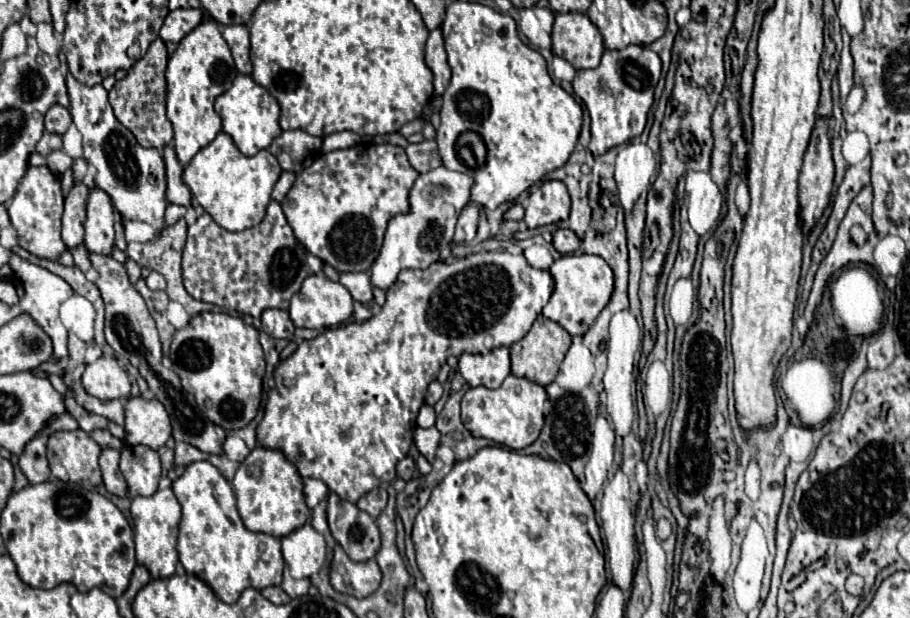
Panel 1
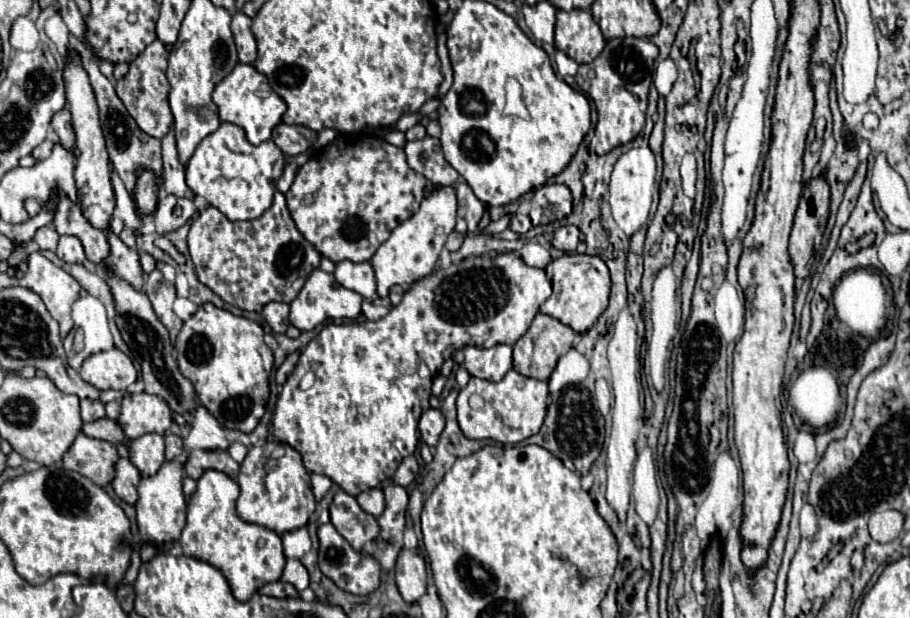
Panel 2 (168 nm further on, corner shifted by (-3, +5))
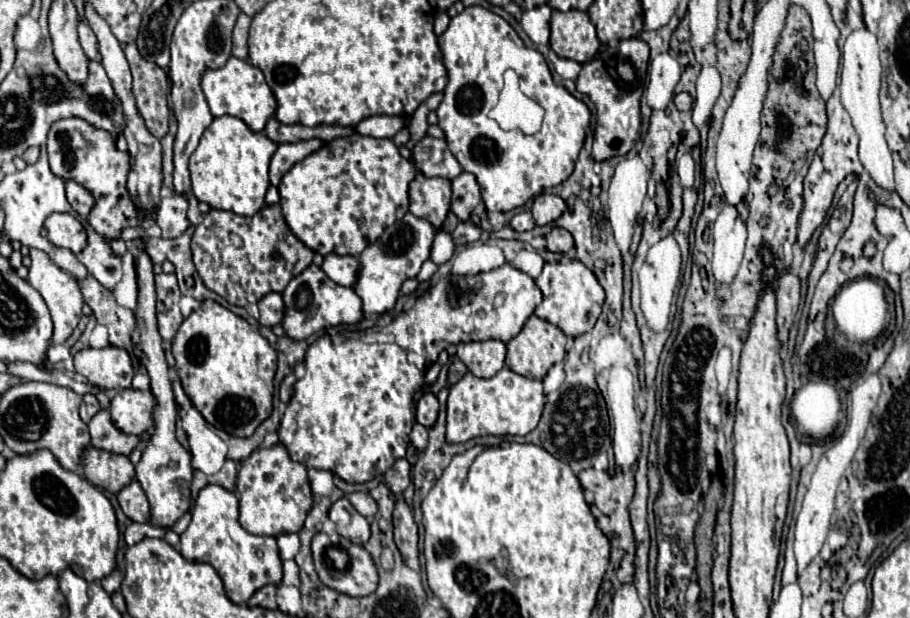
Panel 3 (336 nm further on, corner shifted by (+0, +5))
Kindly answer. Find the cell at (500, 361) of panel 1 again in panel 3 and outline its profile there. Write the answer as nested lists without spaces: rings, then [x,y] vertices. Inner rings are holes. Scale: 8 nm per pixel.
[[[500,340],[458,344],[458,358],[478,378],[492,378],[504,368],[506,344]]]

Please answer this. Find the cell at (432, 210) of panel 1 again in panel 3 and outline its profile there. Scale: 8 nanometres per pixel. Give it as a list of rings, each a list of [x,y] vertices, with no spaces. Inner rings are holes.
[[[408,212],[400,222],[384,230],[384,234],[372,246],[368,246],[368,250],[364,250],[364,254],[358,256],[360,278],[354,290],[362,298],[364,312],[384,314],[394,308],[402,282],[408,278],[416,278],[420,266],[430,258],[430,250],[436,234],[438,230],[428,220]]]

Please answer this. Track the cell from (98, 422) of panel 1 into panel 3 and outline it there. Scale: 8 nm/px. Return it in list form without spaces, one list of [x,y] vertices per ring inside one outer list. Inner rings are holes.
[[[86,394],[84,400],[82,400],[82,406],[80,406],[80,418],[82,418],[84,422],[90,422],[90,418],[92,418],[94,414],[98,414],[98,412],[100,412],[100,404],[98,404],[96,396]]]

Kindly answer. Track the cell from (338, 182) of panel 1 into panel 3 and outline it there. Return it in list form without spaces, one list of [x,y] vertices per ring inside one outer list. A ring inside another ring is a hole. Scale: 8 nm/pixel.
[[[354,132],[350,136],[326,142],[320,150],[300,160],[278,186],[280,206],[288,228],[296,234],[296,238],[300,238],[300,242],[304,242],[314,252],[320,252],[322,256],[360,256],[364,248],[374,244],[388,226],[404,218],[410,206],[408,188],[414,178],[414,164],[410,160],[402,160],[392,140],[370,138]]]

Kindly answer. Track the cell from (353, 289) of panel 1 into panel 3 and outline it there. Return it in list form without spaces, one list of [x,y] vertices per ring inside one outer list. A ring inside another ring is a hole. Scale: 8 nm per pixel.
[[[328,254],[328,256],[324,256],[322,270],[328,274],[330,280],[334,280],[340,286],[356,286],[358,274],[360,274],[360,264],[354,256]]]

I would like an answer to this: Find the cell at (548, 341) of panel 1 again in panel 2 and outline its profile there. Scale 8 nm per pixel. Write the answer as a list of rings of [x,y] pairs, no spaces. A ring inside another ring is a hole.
[[[539,312],[533,318],[531,328],[513,346],[513,368],[519,374],[529,376],[529,378],[535,378],[535,380],[549,380],[549,376],[551,376],[557,360],[563,354],[567,354],[567,350],[571,348],[573,336],[575,336],[575,332],[569,326],[565,326],[559,320],[555,320],[555,318]]]

